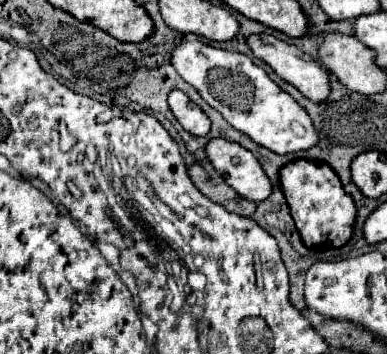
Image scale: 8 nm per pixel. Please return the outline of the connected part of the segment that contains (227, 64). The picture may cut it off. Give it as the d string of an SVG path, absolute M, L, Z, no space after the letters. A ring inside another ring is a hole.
M194 39L184 41L172 51L172 65L206 103L218 109L234 129L246 133L258 145L278 155L306 151L318 145L320 137L308 111L290 93L282 91L248 55L224 51Z

